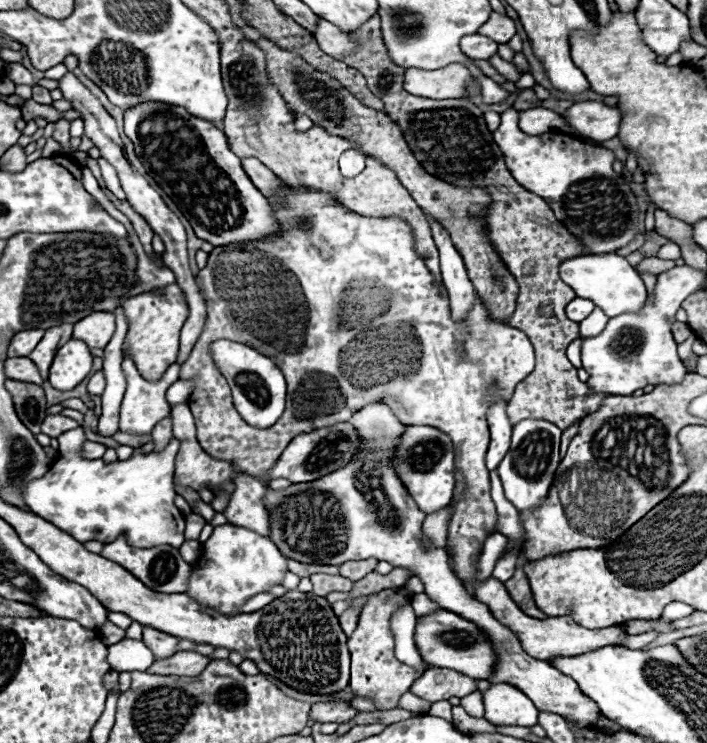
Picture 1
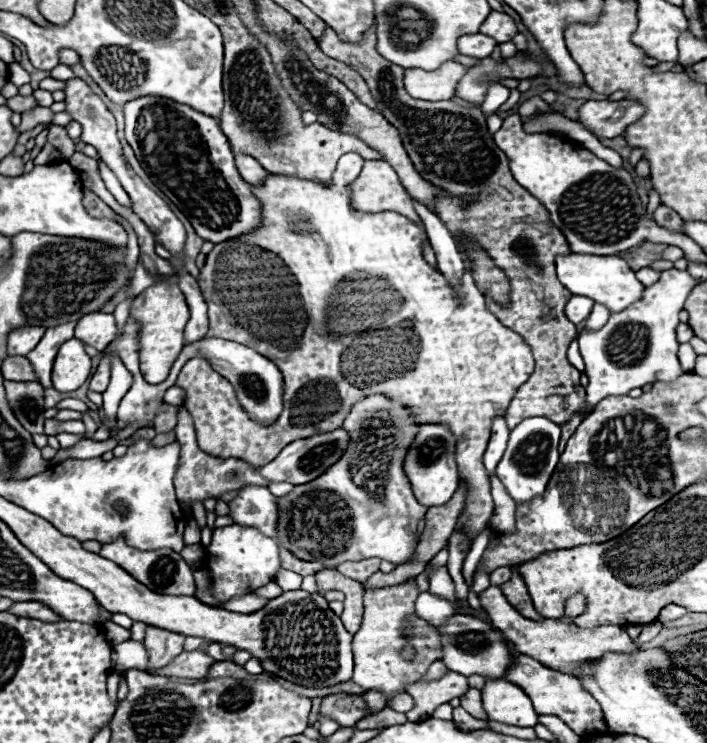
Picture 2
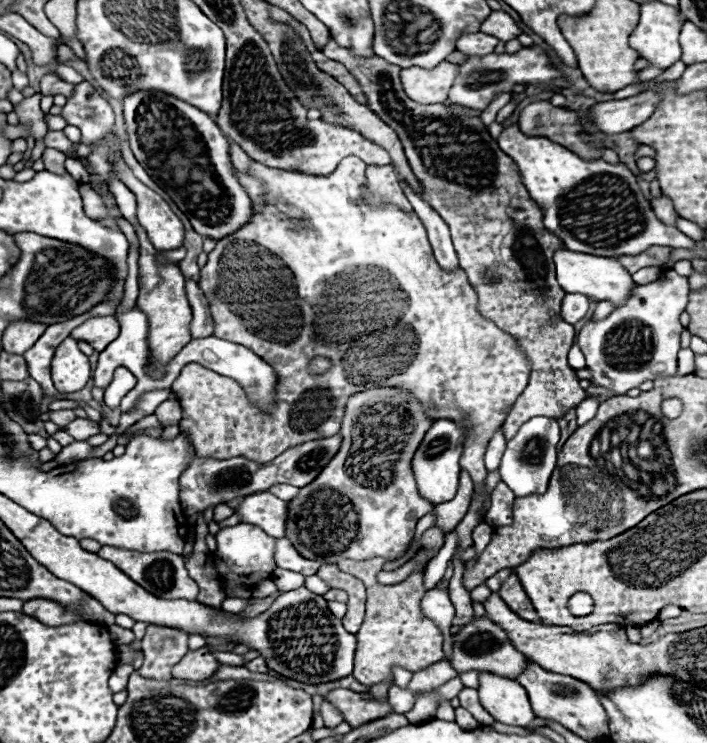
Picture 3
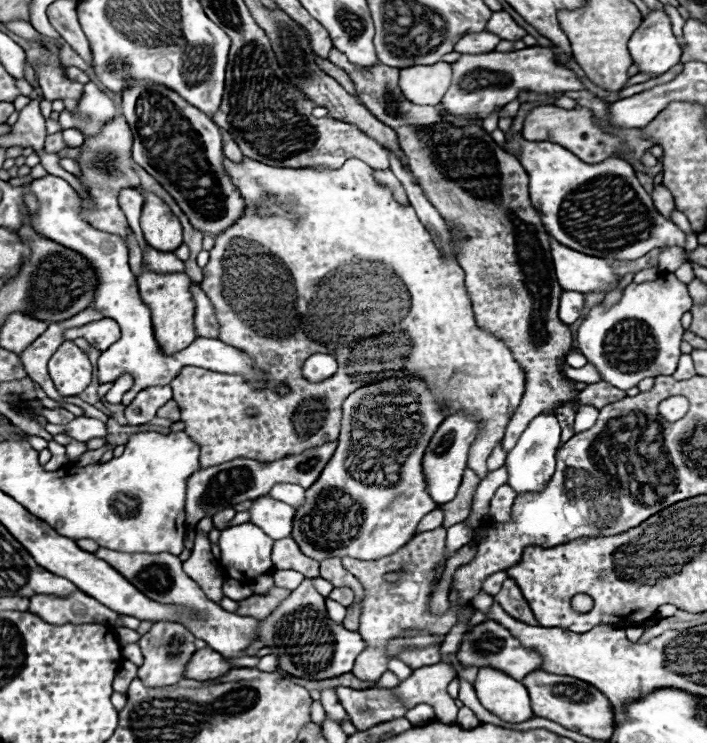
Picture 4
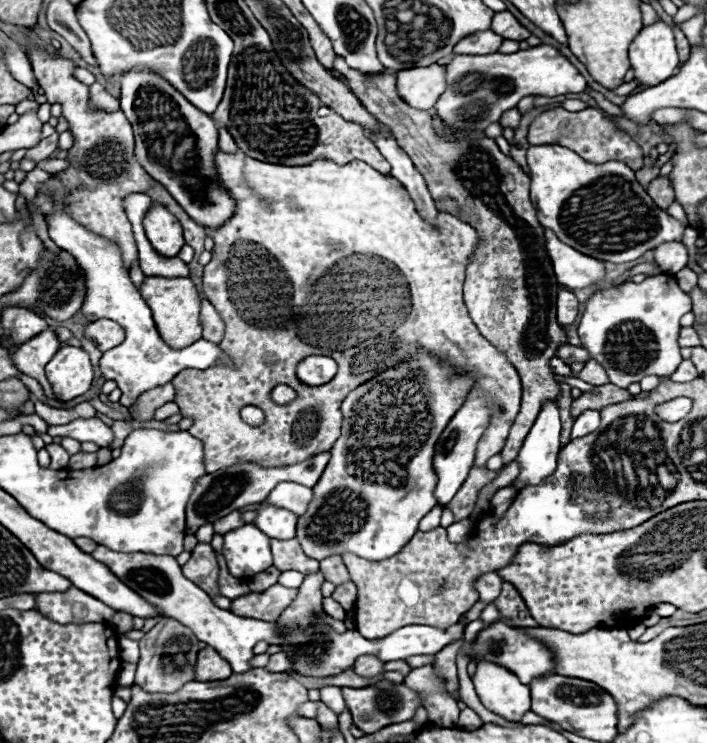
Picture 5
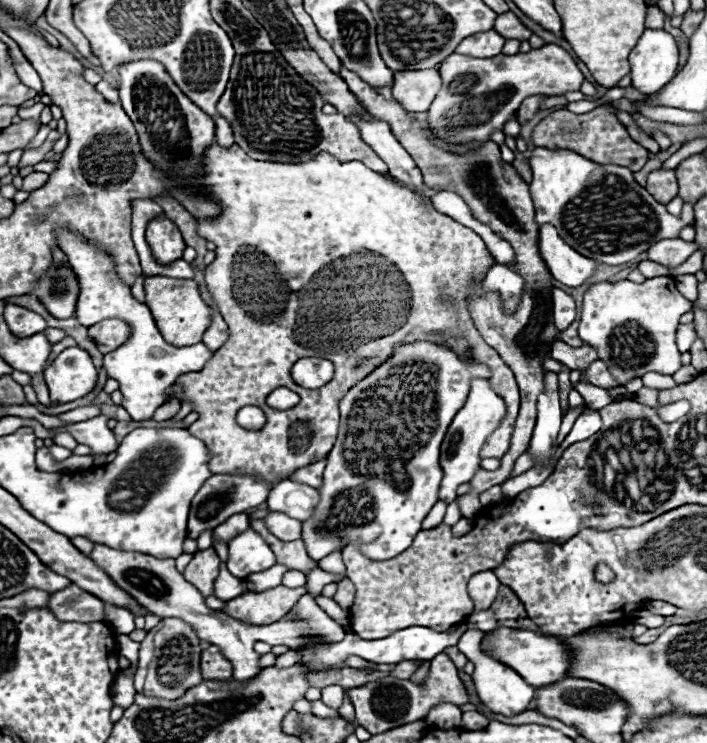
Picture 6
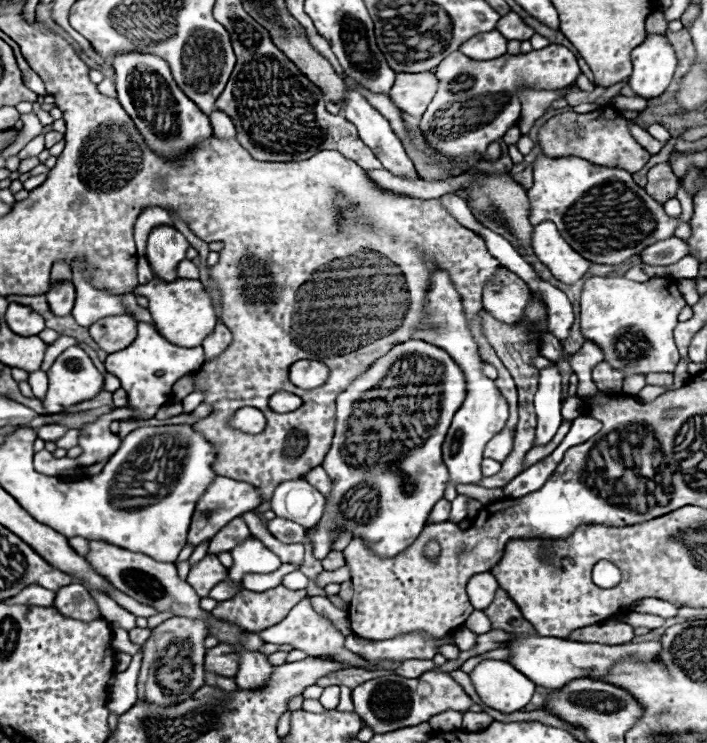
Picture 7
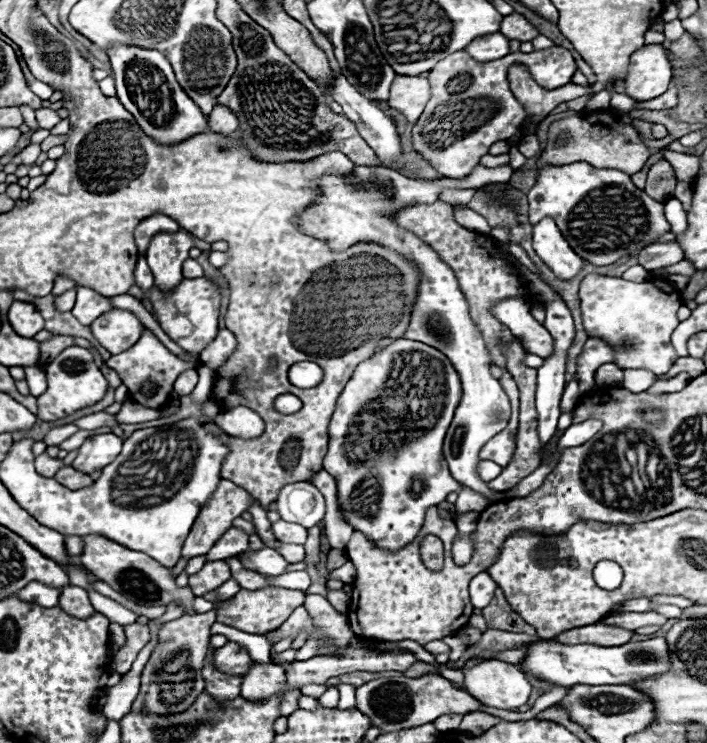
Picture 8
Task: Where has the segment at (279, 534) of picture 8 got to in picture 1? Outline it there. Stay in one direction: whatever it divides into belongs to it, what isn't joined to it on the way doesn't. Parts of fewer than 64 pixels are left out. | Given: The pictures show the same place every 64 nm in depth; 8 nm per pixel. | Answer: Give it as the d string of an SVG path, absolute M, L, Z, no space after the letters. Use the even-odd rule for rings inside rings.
M240 474L234 484L236 490L230 496L228 508L224 510L230 524L270 536L270 514L264 504L266 484L254 480L248 474Z

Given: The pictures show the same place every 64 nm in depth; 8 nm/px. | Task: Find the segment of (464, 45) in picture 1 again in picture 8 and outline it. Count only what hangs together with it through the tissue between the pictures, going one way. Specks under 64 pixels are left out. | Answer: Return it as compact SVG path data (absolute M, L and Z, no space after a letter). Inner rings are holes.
M494 32L494 34L486 34L486 36L472 40L464 50L478 62L490 62L490 60L504 58L510 52L508 42L510 40L504 34Z

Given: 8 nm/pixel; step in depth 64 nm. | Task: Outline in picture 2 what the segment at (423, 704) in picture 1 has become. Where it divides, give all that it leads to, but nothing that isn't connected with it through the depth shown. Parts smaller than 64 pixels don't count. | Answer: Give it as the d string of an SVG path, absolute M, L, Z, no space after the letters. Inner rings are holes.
M400 692L388 702L388 706L397 712L406 713L415 706L415 702L407 692Z

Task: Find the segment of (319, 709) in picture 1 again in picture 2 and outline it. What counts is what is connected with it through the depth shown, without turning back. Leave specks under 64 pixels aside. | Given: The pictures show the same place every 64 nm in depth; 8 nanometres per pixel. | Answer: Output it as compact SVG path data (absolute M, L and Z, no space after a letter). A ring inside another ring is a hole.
M348 692L330 694L322 700L320 716L330 716L338 720L340 726L356 726L358 718L366 718L366 714L372 714L366 706L362 696L354 696Z

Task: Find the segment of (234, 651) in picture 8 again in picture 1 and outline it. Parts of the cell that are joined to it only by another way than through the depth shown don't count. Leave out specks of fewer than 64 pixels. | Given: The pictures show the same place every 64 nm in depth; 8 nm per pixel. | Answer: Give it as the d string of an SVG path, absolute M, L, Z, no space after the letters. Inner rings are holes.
M176 652L174 656L162 662L154 662L148 668L148 672L162 674L162 676L198 676L208 664L210 664L210 658L198 652Z

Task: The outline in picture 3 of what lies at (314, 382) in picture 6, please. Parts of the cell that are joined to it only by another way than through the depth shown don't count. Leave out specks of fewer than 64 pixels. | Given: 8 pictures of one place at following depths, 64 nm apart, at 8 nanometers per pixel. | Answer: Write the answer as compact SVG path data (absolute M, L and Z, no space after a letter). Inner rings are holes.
M316 356L316 358L312 358L312 362L310 362L310 372L312 374L324 374L324 372L328 372L332 368L332 362L328 360L328 358L324 358L324 356Z

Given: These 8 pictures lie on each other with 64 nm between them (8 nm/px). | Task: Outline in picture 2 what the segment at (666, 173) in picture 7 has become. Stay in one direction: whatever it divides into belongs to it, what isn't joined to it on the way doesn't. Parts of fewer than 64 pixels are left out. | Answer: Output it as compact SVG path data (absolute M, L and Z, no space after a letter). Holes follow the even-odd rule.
M660 204L660 206L654 210L654 220L656 220L660 226L668 228L668 230L682 232L682 218L678 218L678 214L674 214L674 210L670 210L668 206L662 206L662 204Z

